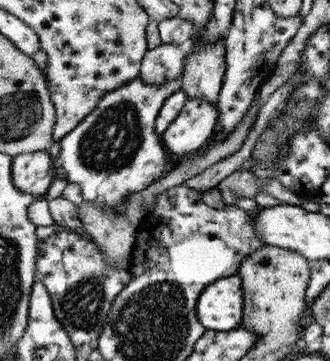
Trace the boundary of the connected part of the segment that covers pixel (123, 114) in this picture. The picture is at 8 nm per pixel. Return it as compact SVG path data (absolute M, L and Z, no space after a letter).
M181 76L164 86L150 86L138 77L128 85L106 94L101 104L89 117L80 121L76 129L72 129L58 141L61 148L60 154L53 161L56 178L78 184L84 201L96 201L101 205L106 205L116 214L125 213L123 208L129 194L148 189L166 170L168 152L162 143L162 138L157 134L156 121L158 114L161 113L161 107L165 105L166 98L180 88L182 88Z

